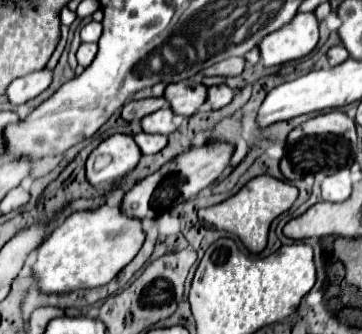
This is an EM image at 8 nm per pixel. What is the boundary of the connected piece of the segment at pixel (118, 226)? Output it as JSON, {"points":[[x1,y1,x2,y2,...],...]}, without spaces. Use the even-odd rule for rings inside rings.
{"points":[[102,205,102,209,94,209,94,213,72,213,36,249,36,261,30,267,32,277,44,295,64,295,76,289,102,287,136,257,142,241,144,231,140,221,120,213,118,205]]}

